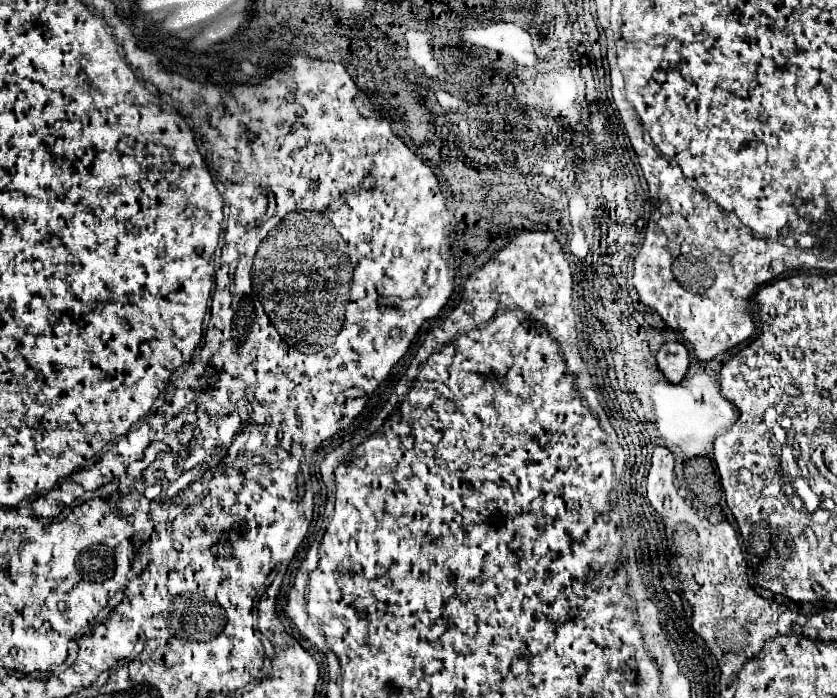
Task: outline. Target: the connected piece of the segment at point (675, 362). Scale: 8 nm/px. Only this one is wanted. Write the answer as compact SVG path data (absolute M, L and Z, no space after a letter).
M668 342L662 344L656 354L658 366L670 382L680 382L688 374L690 368L690 354L682 342Z

